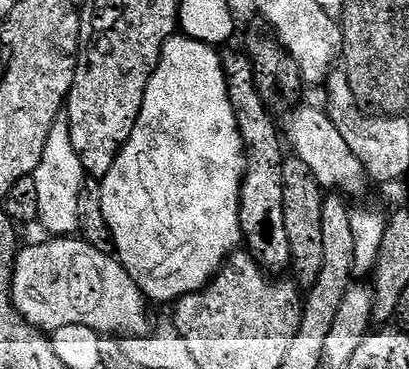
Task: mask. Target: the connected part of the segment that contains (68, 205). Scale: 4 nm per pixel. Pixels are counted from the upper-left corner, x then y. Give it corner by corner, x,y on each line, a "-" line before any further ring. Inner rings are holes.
60,119
51,128
51,134
47,140
47,146
42,152
41,163
32,173
34,182
37,184
37,205
40,226
44,226
52,236
74,236
79,230
79,216
77,215
77,199
80,189
87,176
77,151
73,151
72,135
67,130
66,120

